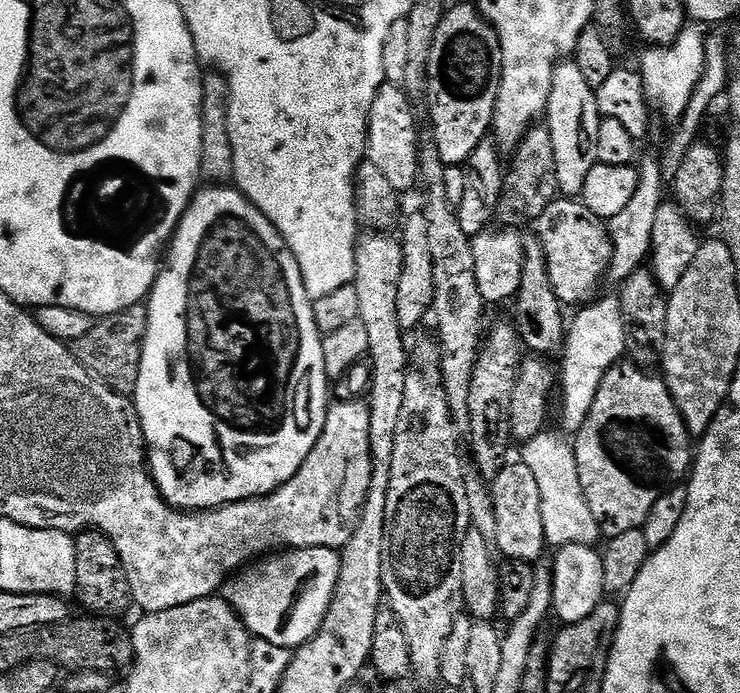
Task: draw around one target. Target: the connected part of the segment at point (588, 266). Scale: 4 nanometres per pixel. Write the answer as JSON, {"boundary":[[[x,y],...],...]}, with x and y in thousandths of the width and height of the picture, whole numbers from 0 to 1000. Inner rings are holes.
{"boundary":[[[754,286],[723,313],[722,338],[732,349],[749,407],[749,424],[764,442],[793,442],[807,431],[811,408],[818,408],[827,377],[827,336],[823,325],[782,287]]]}

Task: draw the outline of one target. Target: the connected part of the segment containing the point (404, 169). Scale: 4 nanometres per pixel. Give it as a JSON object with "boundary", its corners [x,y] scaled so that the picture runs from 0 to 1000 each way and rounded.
{"boundary":[[[520,118],[500,153],[497,172],[496,235],[511,240],[511,245],[532,268],[532,274],[550,280],[569,258],[566,219],[569,193],[562,192],[562,162],[557,157],[558,140],[542,123]]]}

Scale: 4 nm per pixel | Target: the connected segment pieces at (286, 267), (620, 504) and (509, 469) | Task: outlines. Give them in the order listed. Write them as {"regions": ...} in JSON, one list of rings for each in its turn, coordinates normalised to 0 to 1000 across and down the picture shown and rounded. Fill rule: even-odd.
{"regions":[[[[281,268],[277,273],[277,277],[276,273],[266,276],[249,304],[249,313],[243,316],[224,364],[227,382],[215,388],[211,407],[197,429],[200,475],[181,567],[184,596],[195,622],[203,685],[222,723],[251,740],[299,733],[301,727],[342,722],[346,716],[362,716],[397,690],[435,626],[446,582],[446,550],[441,540],[441,522],[435,522],[435,481],[424,465],[424,434],[414,424],[411,403],[397,367],[389,359],[378,333],[334,289],[328,277],[314,268]],[[339,339],[346,341],[346,364],[357,369],[358,381],[351,375],[335,381],[341,369]]],[[[839,518],[814,545],[814,557],[808,557],[808,569],[803,569],[803,586],[797,586],[792,609],[786,609],[786,620],[776,625],[786,713],[818,775],[826,776],[858,762],[869,763],[878,736],[884,736],[884,724],[899,709],[897,670],[886,659],[886,635],[897,641],[907,635],[920,641],[919,670],[909,672],[908,687],[914,696],[923,694],[934,683],[938,668],[938,631],[919,600],[919,589],[911,580],[903,554],[891,541],[880,543],[876,534],[853,518]]],[[[705,664],[686,667],[670,684],[662,698],[673,753],[674,798],[682,807],[728,810],[736,786],[736,765],[732,763],[731,710],[719,678]]]]}

